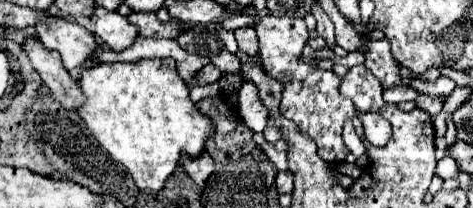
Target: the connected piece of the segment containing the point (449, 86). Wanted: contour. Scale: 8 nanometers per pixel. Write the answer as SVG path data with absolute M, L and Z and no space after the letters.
M442 75L436 83L425 83L417 80L413 81L411 87L425 95L448 97L456 88L456 84L453 80Z

